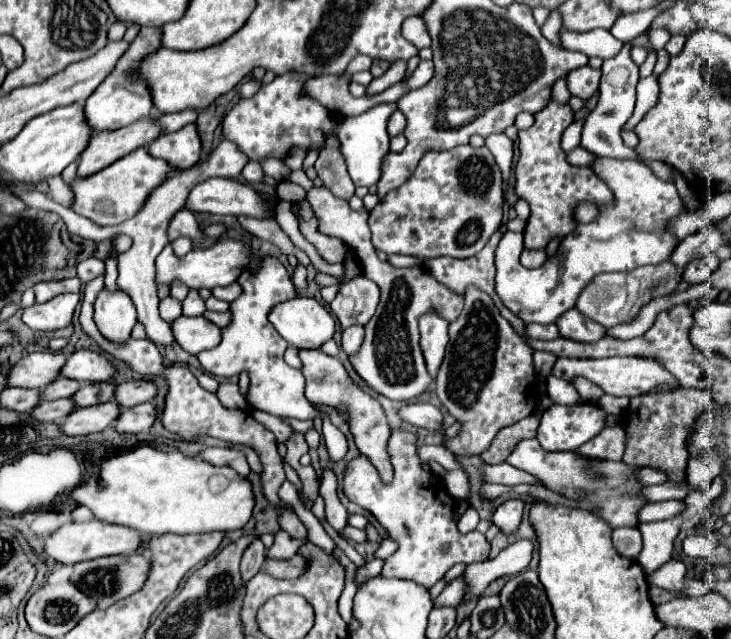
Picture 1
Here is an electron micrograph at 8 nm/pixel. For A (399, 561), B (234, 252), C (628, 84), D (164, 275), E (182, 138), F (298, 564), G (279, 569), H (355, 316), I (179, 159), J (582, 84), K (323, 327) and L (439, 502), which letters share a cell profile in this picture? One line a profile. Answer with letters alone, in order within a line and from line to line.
A L
B D
C
E I
F G
H
J
K

